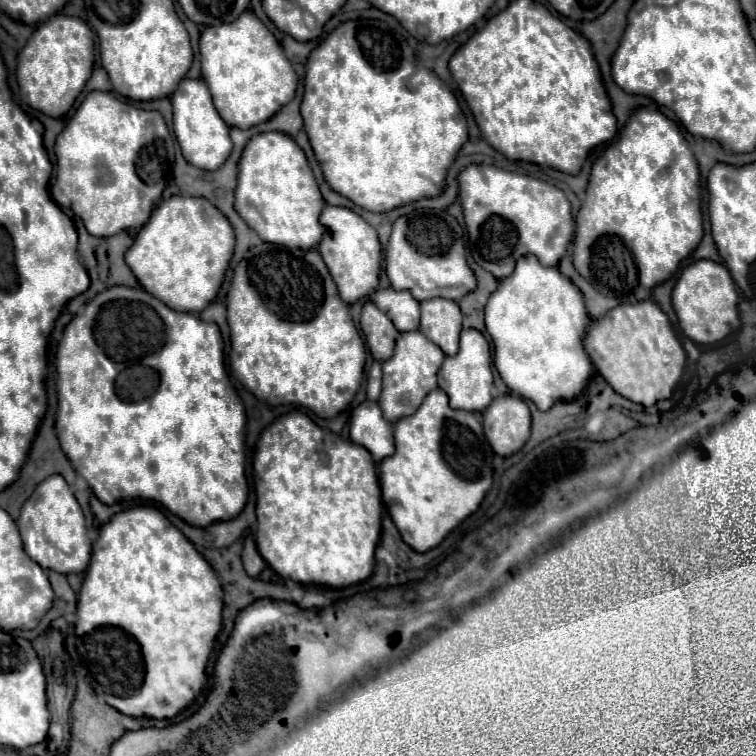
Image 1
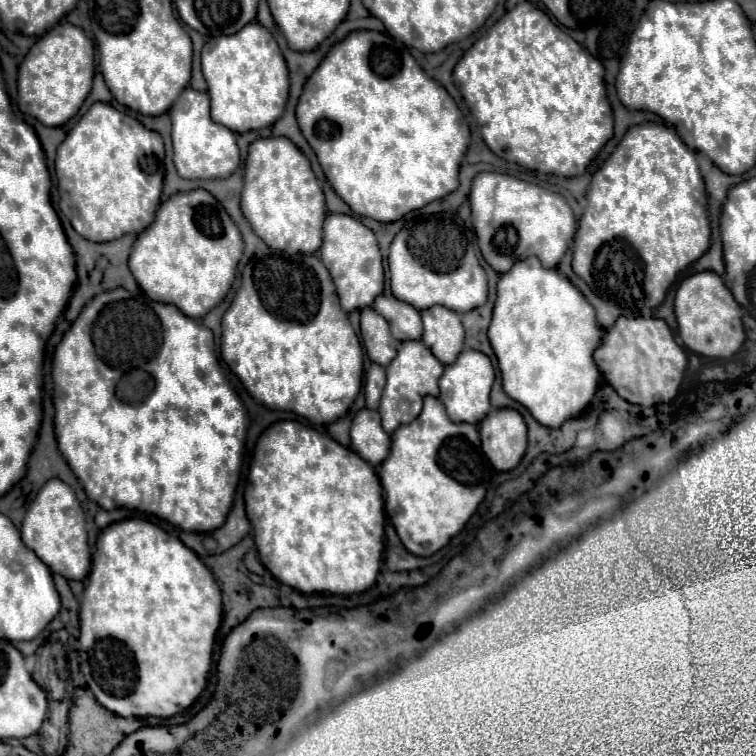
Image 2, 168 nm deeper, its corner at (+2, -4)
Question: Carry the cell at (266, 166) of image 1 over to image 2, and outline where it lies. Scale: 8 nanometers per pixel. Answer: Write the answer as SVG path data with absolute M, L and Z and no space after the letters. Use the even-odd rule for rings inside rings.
M286 137L256 139L248 147L244 163L244 189L240 207L252 231L272 249L294 253L316 253L322 243L322 221L326 217L324 193L312 173L308 159Z

